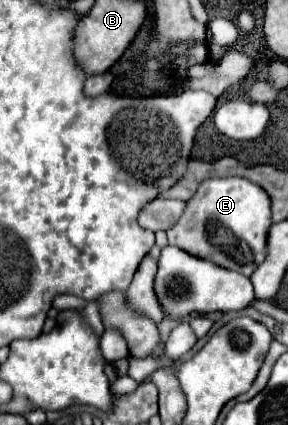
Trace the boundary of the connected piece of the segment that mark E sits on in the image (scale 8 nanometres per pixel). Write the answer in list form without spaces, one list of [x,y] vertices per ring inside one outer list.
[[[212,178],[204,180],[194,198],[186,202],[186,212],[182,214],[178,224],[168,230],[168,242],[186,250],[192,256],[210,260],[216,266],[250,276],[262,264],[262,260],[266,260],[266,236],[272,224],[270,218],[270,196],[266,196],[266,192],[258,184],[246,178]]]

